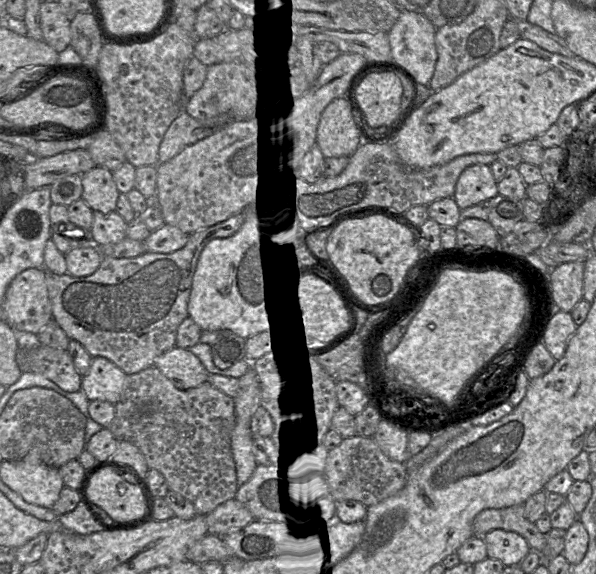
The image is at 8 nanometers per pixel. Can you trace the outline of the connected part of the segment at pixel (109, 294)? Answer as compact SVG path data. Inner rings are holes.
M246 212L233 215L225 221L189 235L187 244L172 253L146 252L135 258L103 257L99 268L86 277L46 272L52 319L60 325L70 340L81 343L93 358L107 358L127 375L154 366L160 355L176 346L178 327L189 317L188 302L193 276L204 247L213 239L233 235L245 221Z

